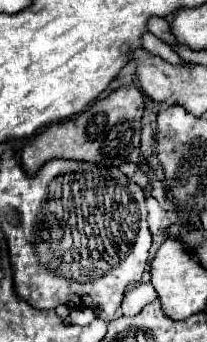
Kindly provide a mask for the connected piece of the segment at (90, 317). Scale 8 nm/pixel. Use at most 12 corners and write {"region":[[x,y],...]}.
{"region":[[72,309],[70,323],[92,323],[92,309]]}

